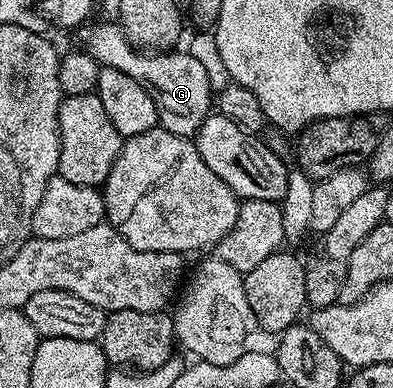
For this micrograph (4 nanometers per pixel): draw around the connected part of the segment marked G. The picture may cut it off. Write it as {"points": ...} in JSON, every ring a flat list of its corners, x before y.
{"points":[[86,23,76,33,77,40,81,43,78,44,80,51,91,54,91,58,95,58,102,66,123,70,123,74,135,78,139,86,147,89,155,102,160,127,171,134,179,134,186,138,196,137,199,126,203,126,215,104,215,84,213,88,204,62,189,52,181,52,182,50,168,52,138,50,125,37,120,23,93,23]]}

